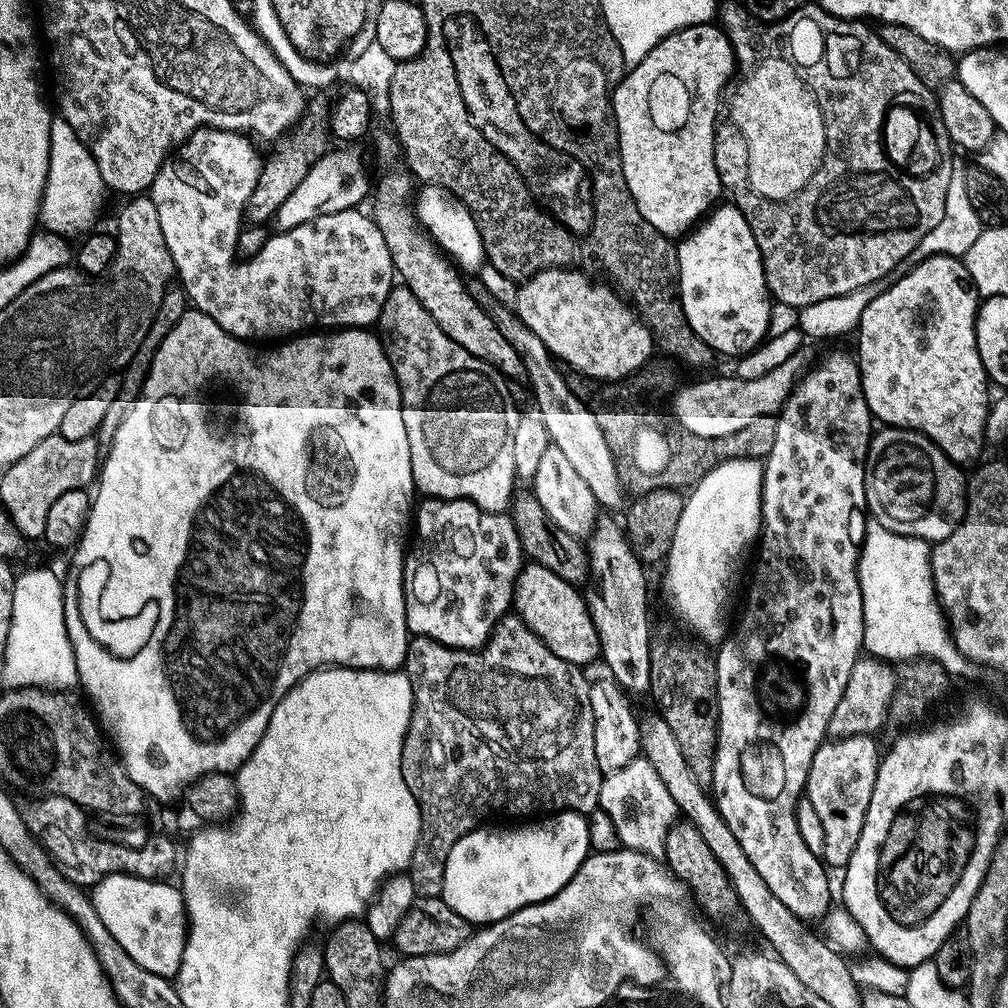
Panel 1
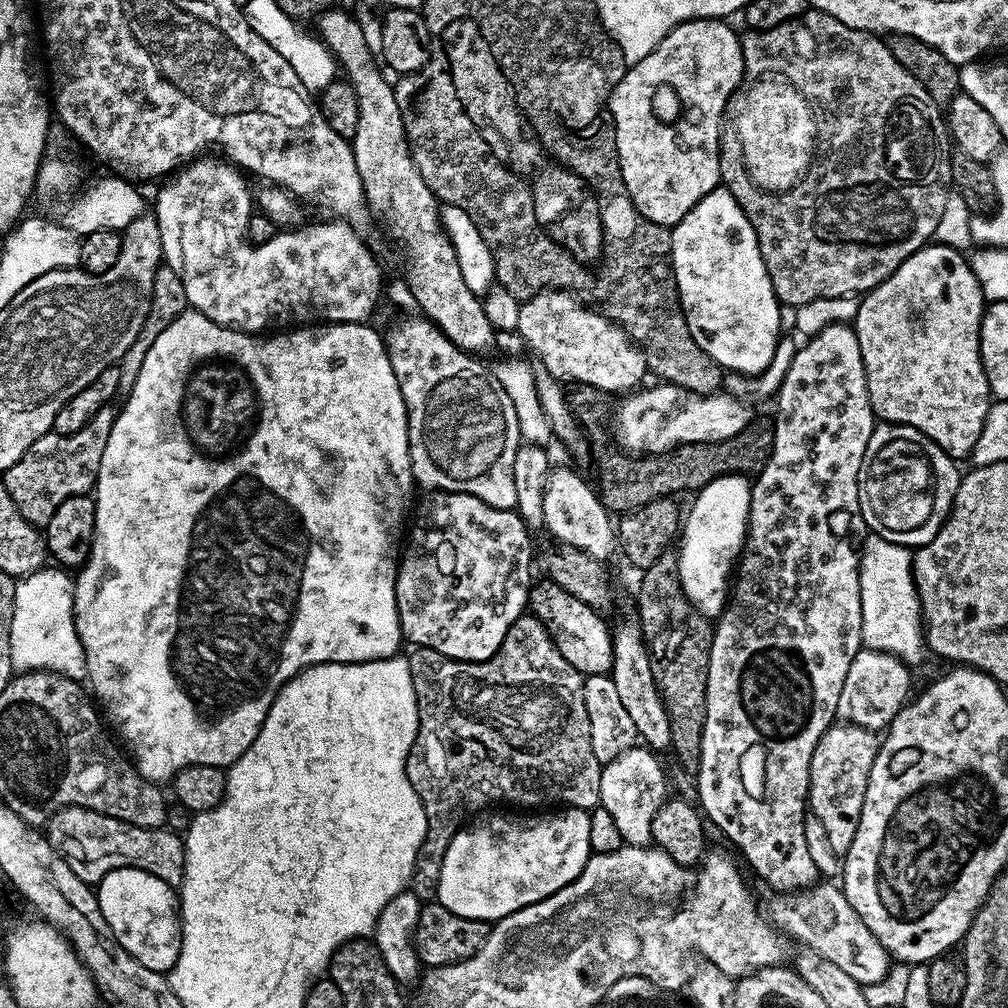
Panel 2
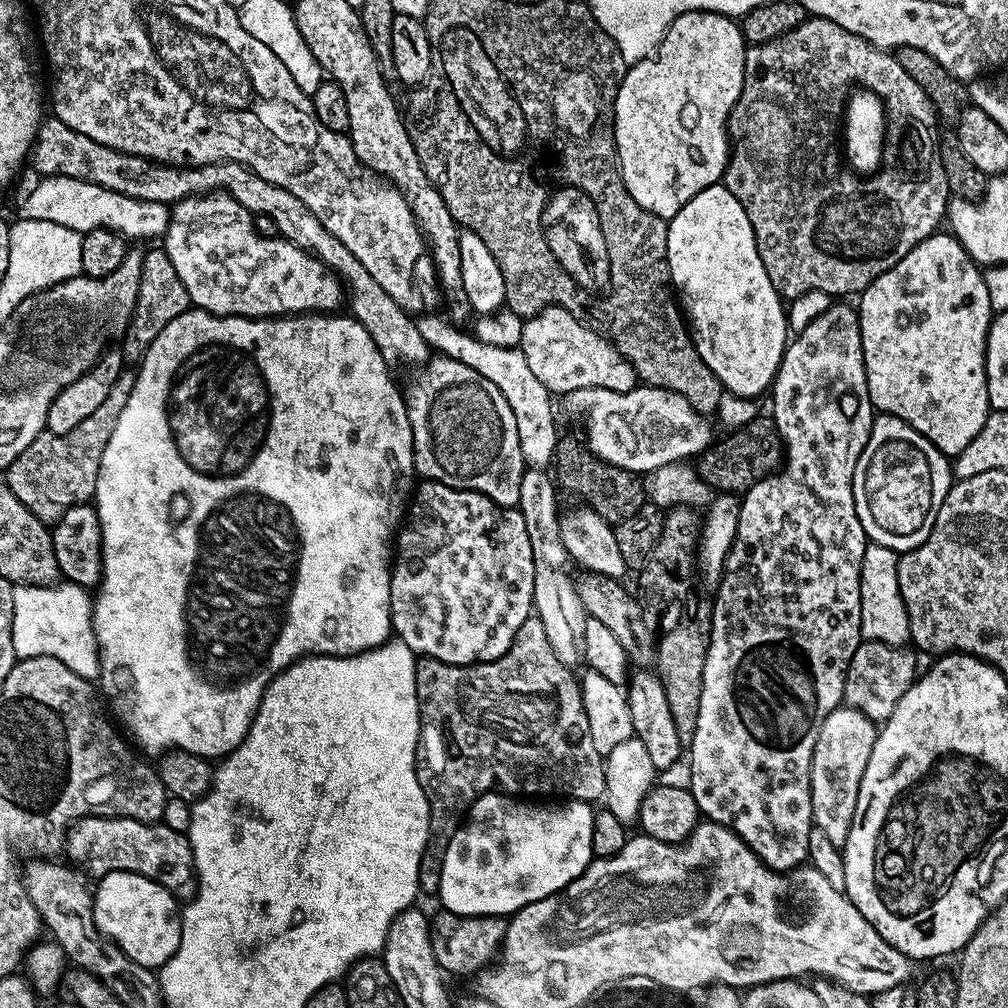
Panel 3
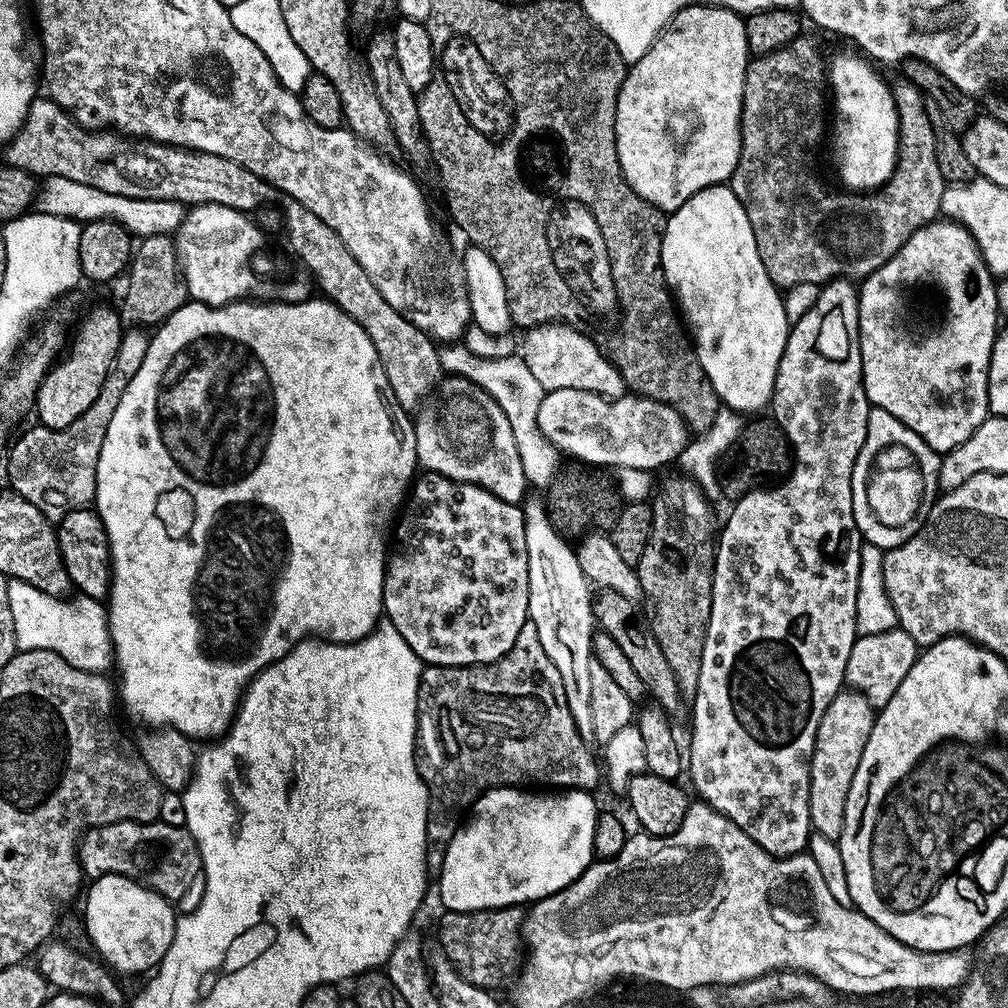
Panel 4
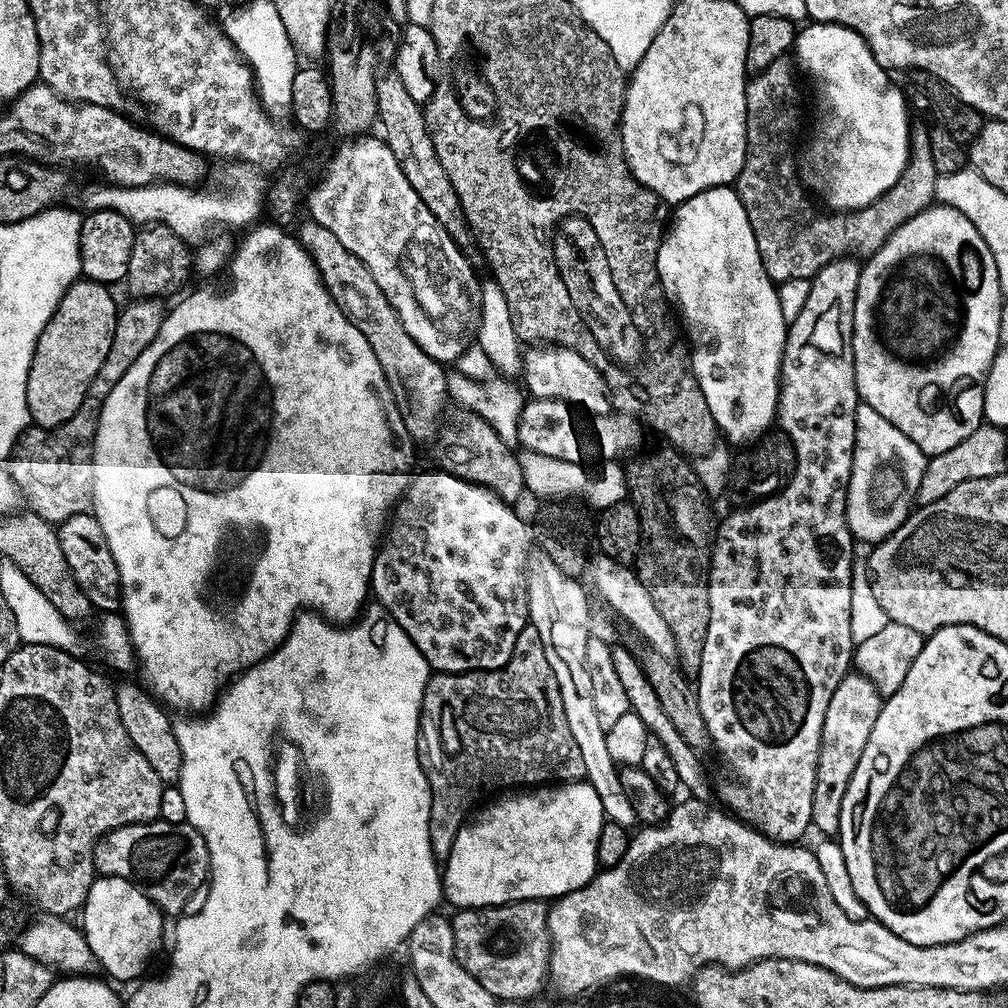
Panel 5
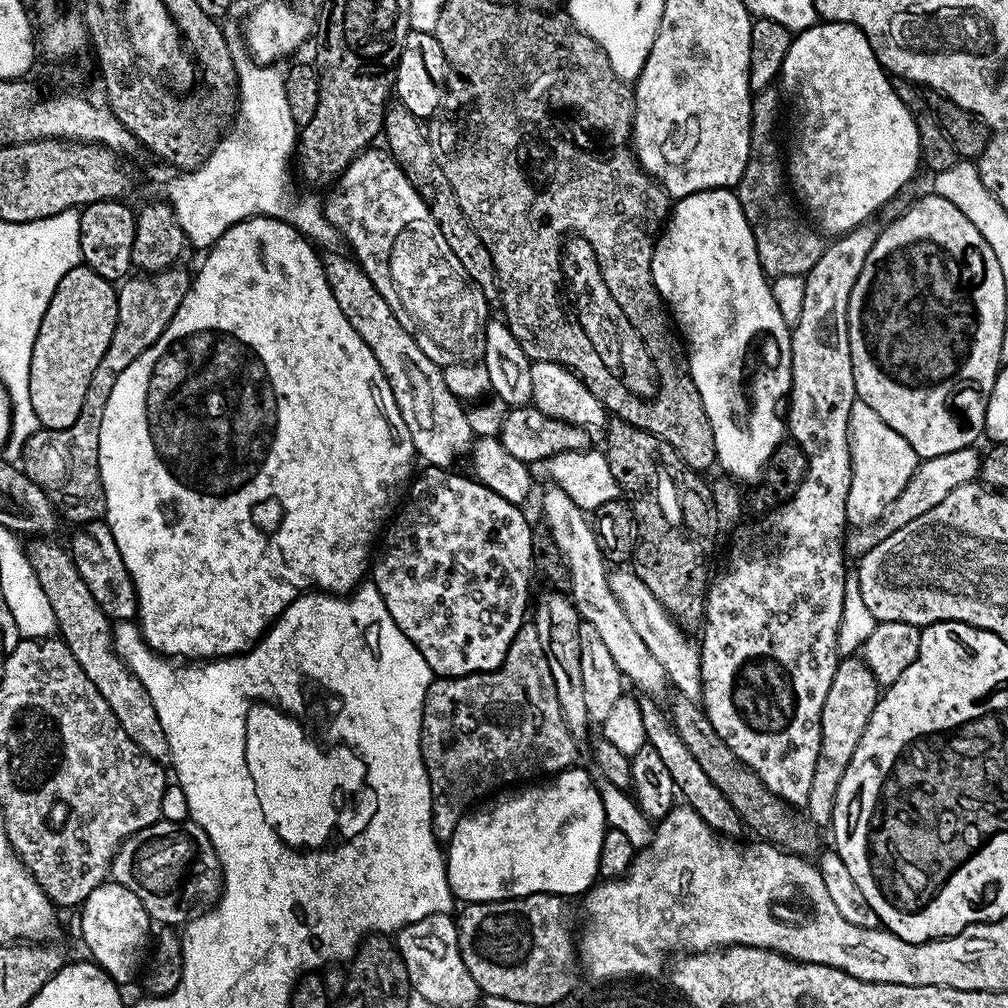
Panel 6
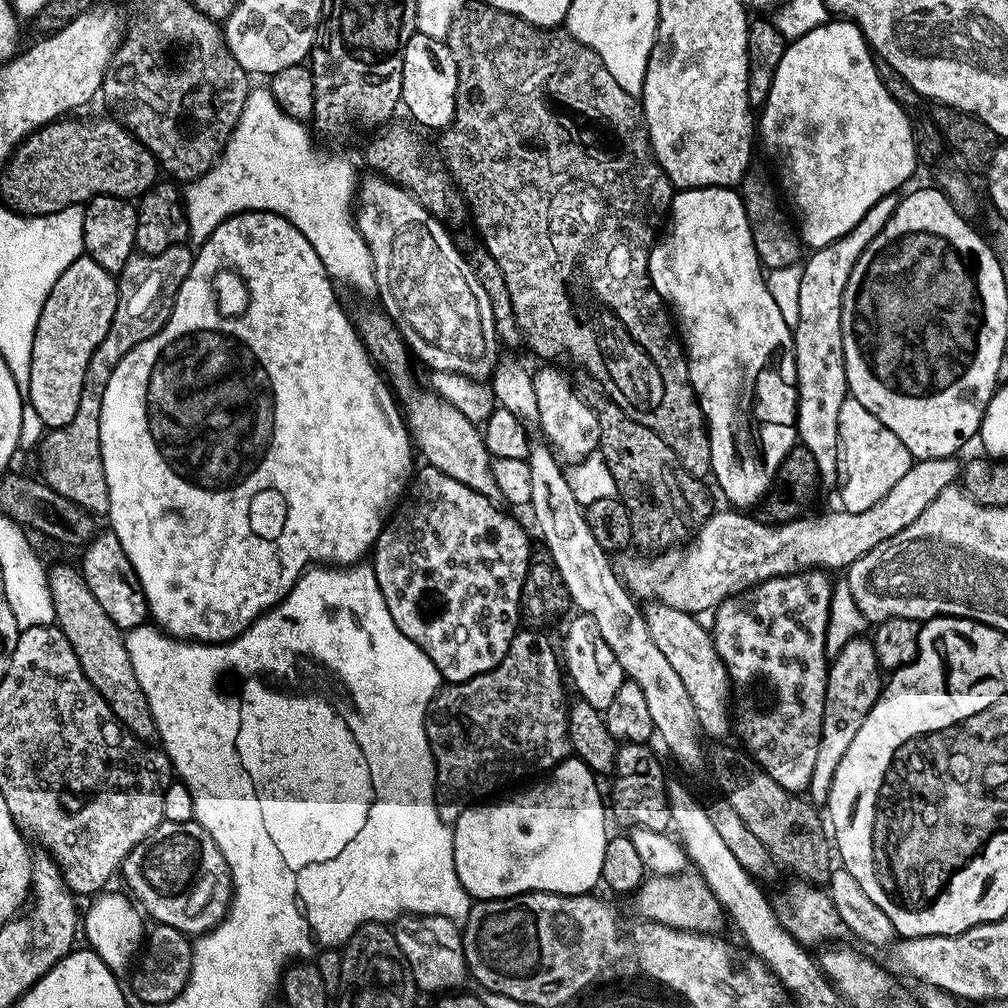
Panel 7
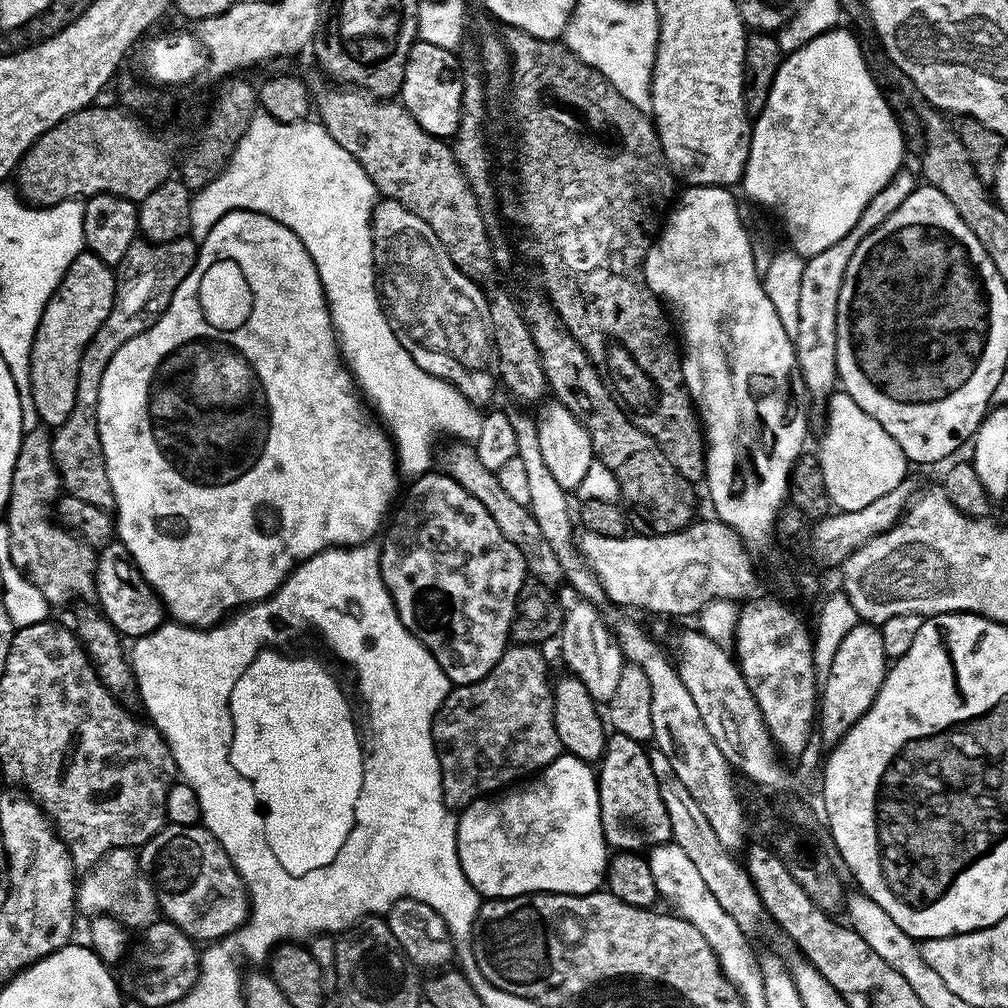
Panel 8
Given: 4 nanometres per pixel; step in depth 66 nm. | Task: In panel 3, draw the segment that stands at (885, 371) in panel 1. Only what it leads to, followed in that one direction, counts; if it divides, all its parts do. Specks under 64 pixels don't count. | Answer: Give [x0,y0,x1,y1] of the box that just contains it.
[858,230,994,458]

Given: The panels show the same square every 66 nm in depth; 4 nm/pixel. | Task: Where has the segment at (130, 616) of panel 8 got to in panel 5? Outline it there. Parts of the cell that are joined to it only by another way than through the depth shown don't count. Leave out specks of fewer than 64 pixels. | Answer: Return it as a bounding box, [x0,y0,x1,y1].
[58,511,122,614]

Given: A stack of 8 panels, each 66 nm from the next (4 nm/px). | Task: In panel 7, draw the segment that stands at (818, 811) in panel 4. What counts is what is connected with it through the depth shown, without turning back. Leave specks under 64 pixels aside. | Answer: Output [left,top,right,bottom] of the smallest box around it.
[806,635,882,806]

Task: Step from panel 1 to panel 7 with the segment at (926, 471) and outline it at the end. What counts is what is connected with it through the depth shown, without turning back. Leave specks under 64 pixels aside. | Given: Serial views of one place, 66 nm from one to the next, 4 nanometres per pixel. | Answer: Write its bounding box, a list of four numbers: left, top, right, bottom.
[838,398,914,511]

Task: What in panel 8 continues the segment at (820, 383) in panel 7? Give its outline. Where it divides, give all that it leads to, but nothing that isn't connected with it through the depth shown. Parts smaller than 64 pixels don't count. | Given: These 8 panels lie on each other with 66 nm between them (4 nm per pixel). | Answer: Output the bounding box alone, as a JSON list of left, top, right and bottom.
[794,170,918,398]

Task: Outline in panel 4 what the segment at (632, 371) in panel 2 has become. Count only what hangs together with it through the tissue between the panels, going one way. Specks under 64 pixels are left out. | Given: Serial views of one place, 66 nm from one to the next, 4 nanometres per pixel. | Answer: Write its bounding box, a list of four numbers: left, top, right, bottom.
[522,324,626,398]

